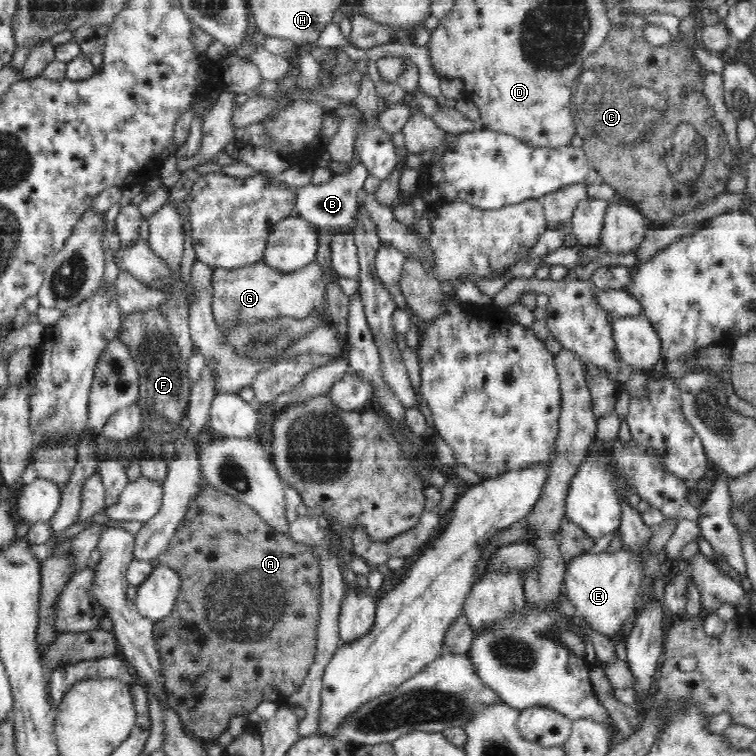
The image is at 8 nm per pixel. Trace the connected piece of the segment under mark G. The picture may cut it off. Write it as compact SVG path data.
M264 260L251 267L236 268L235 271L217 271L212 269L212 310L215 321L221 327L242 320L243 324L253 324L258 320L276 320L280 316L289 316L304 320L312 312L326 312L326 278L327 272L318 264L312 263L302 271L292 272L291 275L281 275L274 272Z

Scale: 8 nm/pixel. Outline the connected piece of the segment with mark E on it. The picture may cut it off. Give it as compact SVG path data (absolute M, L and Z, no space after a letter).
M621 547L618 552L601 551L597 554L580 553L567 562L563 581L567 596L576 607L576 617L587 623L605 638L614 638L622 624L627 624L629 617L636 610L636 596L642 584L644 557Z

